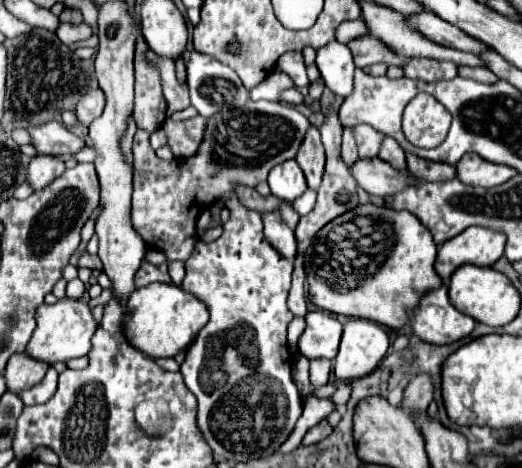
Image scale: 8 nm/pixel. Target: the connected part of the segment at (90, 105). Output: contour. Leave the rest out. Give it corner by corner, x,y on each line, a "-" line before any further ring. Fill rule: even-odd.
97,88
97,90
87,92
79,100
79,104
75,108
75,114
77,114
77,118
83,126
89,126
99,114
103,114
103,108
105,108
105,94
103,94
101,88

